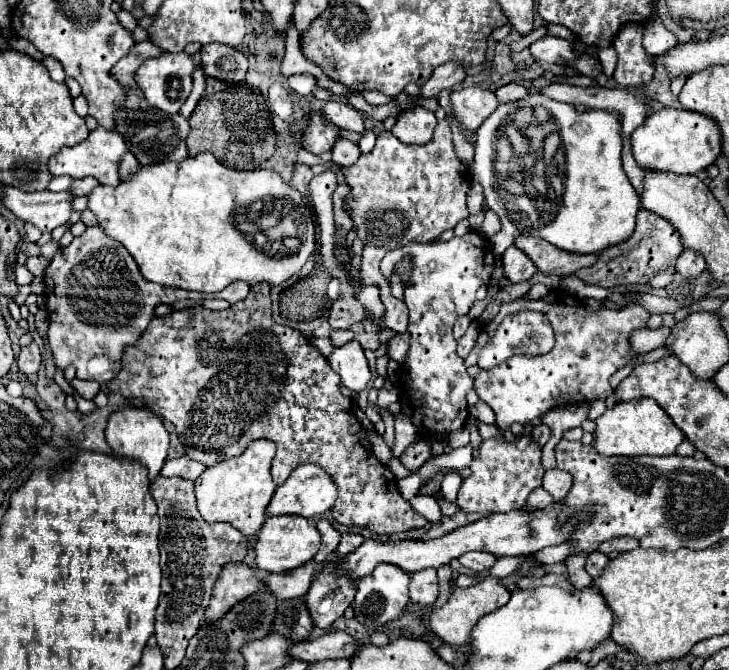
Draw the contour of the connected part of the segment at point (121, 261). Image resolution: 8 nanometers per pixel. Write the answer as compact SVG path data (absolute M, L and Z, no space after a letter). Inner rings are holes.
M100 226L86 228L82 236L70 242L70 246L58 248L50 266L44 272L44 286L46 286L44 288L46 310L50 322L48 338L50 338L50 350L54 354L56 366L64 370L68 364L72 364L76 368L76 378L94 380L100 384L110 382L118 374L122 350L134 344L140 338L142 330L146 330L146 326L154 318L156 304L192 298L192 292L176 290L146 280L140 274L140 268L130 256L130 252L120 242L110 238L104 230L100 230Z

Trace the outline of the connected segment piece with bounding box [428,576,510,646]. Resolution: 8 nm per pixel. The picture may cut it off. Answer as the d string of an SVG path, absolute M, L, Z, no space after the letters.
M486 576L484 580L480 580L478 584L468 586L468 588L458 588L452 582L450 584L450 600L444 606L440 606L440 608L432 606L432 610L428 614L430 628L432 628L432 632L436 636L440 636L450 646L466 646L466 638L470 638L470 630L476 626L476 622L482 616L502 608L508 600L510 600L508 588L494 576Z

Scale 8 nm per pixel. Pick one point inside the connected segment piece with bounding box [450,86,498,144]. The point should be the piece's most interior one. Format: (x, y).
(471, 106)

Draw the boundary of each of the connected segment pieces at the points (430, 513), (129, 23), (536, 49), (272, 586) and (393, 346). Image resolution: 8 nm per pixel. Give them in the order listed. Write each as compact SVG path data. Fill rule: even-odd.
M416 494L410 504L414 506L416 512L420 512L426 520L430 520L432 524L440 524L442 522L442 512L440 506L436 502L434 496L424 496L424 494Z
M126 10L116 12L116 18L118 18L120 26L122 26L122 28L126 28L128 31L133 31L138 26L138 20Z
M544 36L534 44L530 44L530 54L534 60L542 64L562 64L576 60L572 44L564 38L554 38L554 36Z
M312 560L304 566L300 566L298 570L262 576L264 584L268 586L268 592L274 594L278 600L304 596L312 584L312 578L314 578L314 562Z
M394 334L394 338L388 342L388 352L386 352L388 358L402 364L408 352L408 340L410 340L410 334Z

